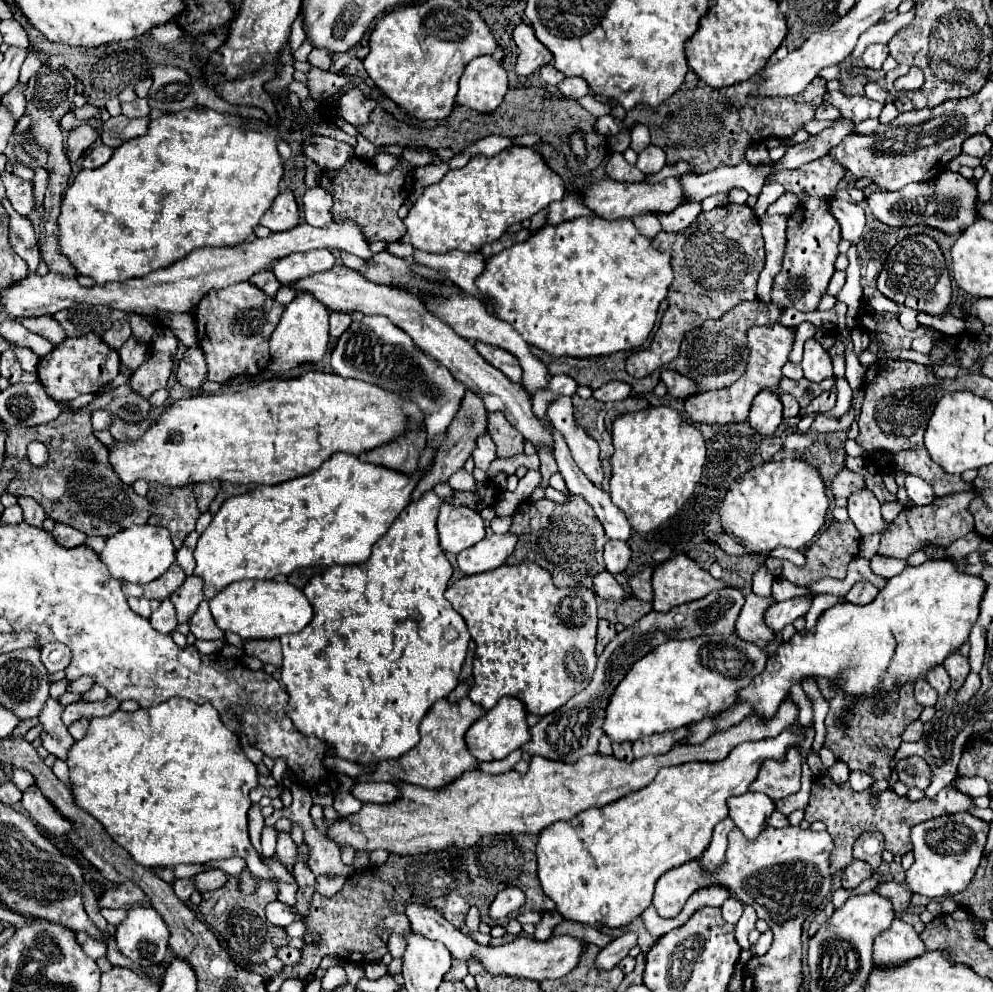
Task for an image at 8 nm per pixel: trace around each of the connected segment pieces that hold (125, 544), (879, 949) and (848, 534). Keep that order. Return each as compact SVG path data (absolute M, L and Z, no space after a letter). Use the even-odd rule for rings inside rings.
M134 526L126 528L126 532L118 532L118 536L106 538L104 550L98 554L102 564L106 564L112 578L134 582L134 584L148 584L160 578L176 560L176 550L170 540L170 532L162 526Z
M894 920L892 926L874 940L874 964L894 966L924 954L924 942L910 924Z
M832 520L830 526L818 536L818 540L804 550L804 556L806 556L806 566L804 568L798 568L790 560L782 560L782 558L768 558L766 568L770 568L776 578L786 578L796 586L808 586L816 580L828 578L828 576L842 580L842 578L846 578L846 568L848 568L850 560L858 554L860 538L862 536L858 536L858 530L854 528L854 524L850 524L850 520L848 522Z

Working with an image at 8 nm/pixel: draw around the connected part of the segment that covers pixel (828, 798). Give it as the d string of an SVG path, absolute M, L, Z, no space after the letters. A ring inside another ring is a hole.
M824 774L816 776L810 790L810 800L804 810L804 818L812 824L816 820L822 820L828 826L828 834L834 840L834 850L830 852L830 874L836 874L838 870L844 870L852 862L852 844L858 840L862 832L880 832L886 842L886 850L890 850L894 856L902 856L912 850L910 842L910 830L926 820L944 816L944 814L956 814L966 812L972 808L972 798L954 790L952 786L946 786L942 792L936 794L936 798L922 798L918 802L908 800L908 796L898 796L894 790L884 790L876 798L878 804L870 802L870 790L856 792L852 790L850 782L846 784L834 784L834 780Z

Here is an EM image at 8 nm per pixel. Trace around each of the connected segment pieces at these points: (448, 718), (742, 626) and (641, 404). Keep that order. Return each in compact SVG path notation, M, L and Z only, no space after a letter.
M460 698L458 702L438 700L420 722L420 742L400 758L378 762L374 772L370 774L370 780L382 780L392 784L408 782L424 788L442 788L444 784L458 778L462 772L474 770L478 762L468 752L464 734L482 716L484 716L484 708L474 704L470 698Z
M746 594L746 604L736 620L736 634L742 640L754 642L760 648L766 646L766 642L770 642L774 638L774 630L768 628L768 624L764 622L764 612L766 608L770 608L770 604L774 604L774 598L762 598L756 594Z
M572 396L574 404L574 420L582 426L598 444L600 444L600 458L608 460L612 456L612 422L628 412L642 410L648 402L640 396L630 396L622 402L598 402L594 398L582 400L580 396Z

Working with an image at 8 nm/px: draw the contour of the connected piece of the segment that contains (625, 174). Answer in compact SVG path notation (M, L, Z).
M612 154L608 166L606 166L606 172L608 172L608 178L614 178L614 180L628 180L628 182L644 182L647 174L640 172L636 166L628 164L622 154Z

